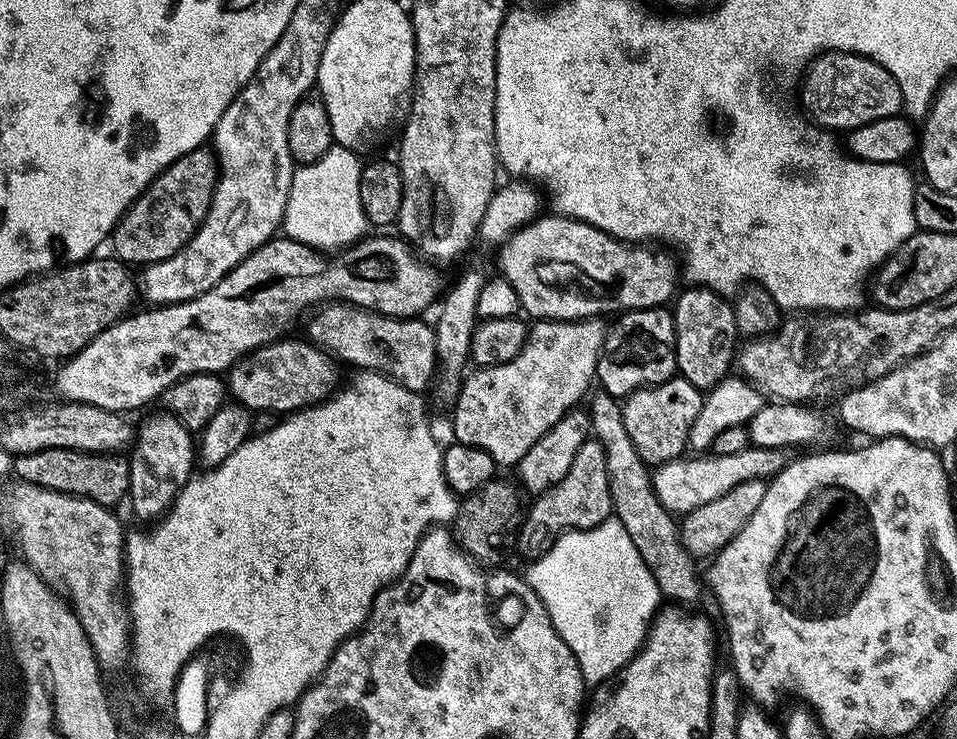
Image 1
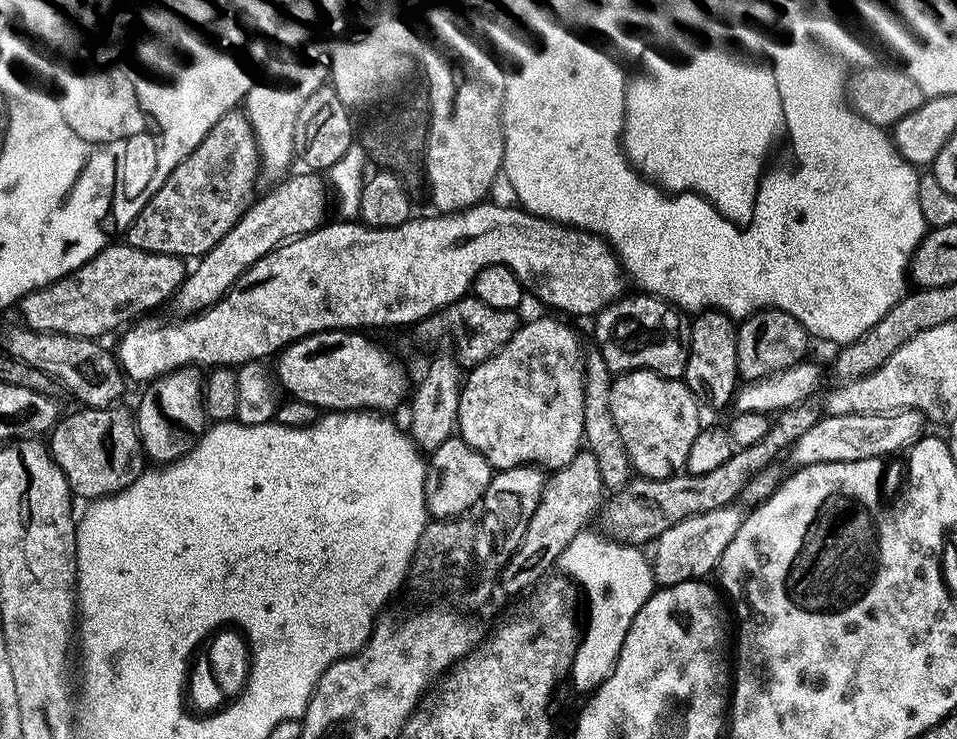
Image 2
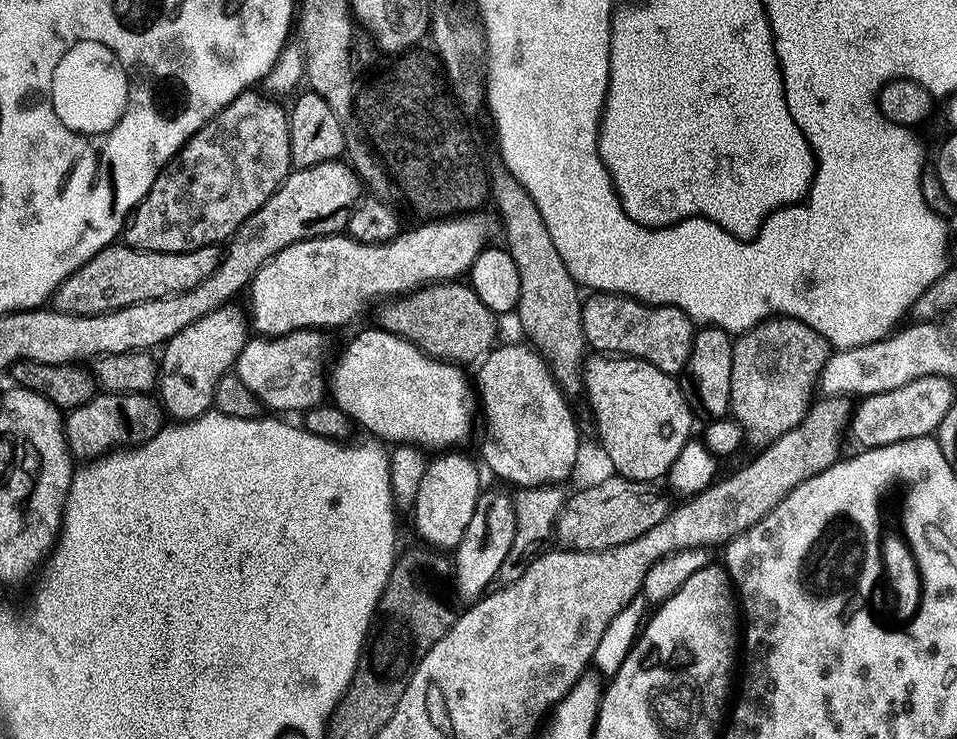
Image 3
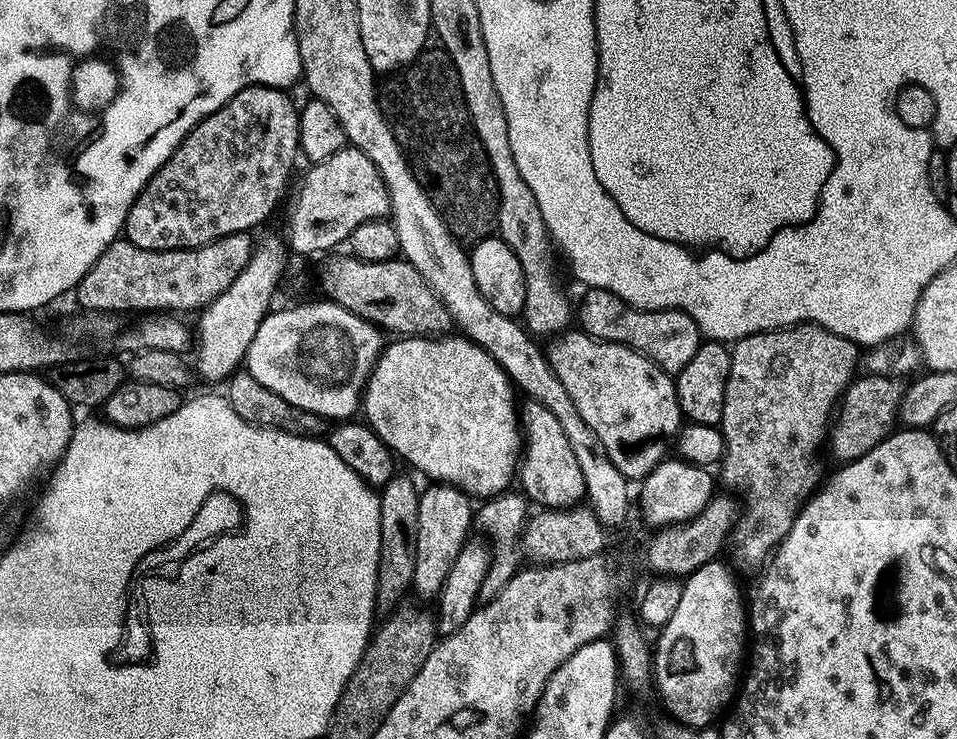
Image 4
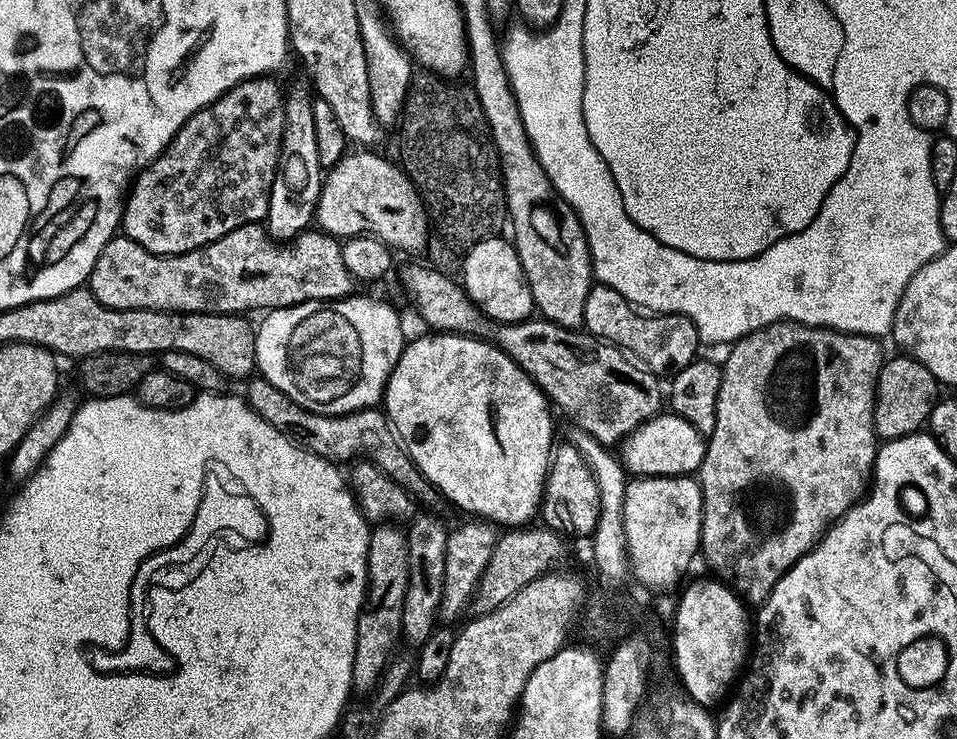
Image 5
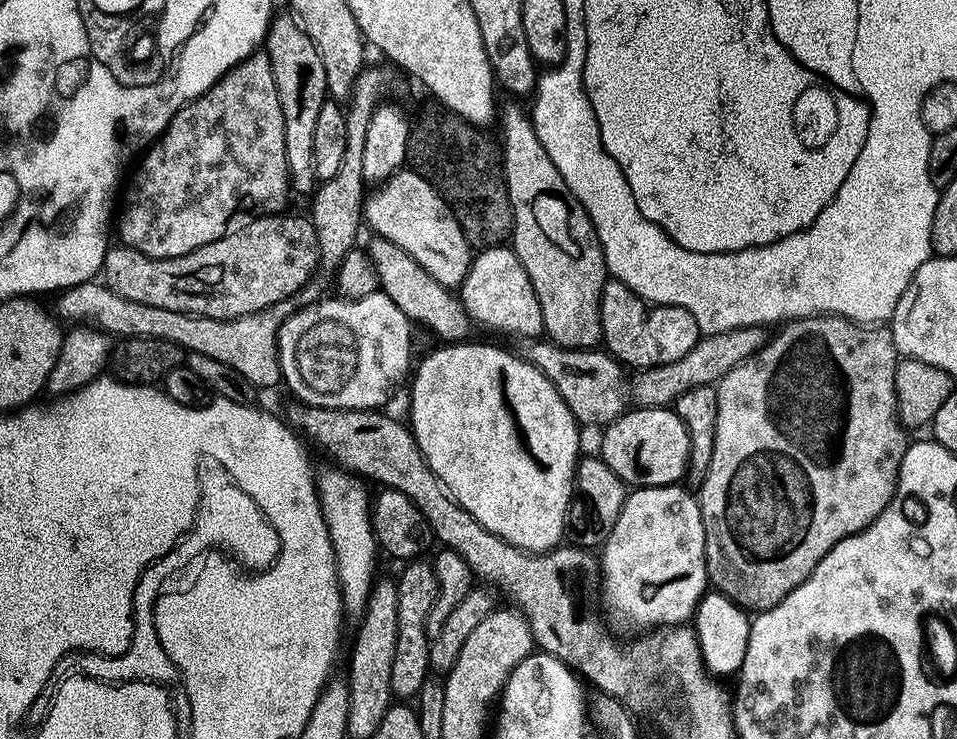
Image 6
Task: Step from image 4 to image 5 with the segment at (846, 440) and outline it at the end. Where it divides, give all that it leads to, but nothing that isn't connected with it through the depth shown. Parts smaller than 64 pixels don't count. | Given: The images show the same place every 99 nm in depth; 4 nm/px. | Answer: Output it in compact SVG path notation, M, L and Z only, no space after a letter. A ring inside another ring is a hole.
M907 354L899 355L893 360L892 357L885 359L876 383L876 409L872 415L872 424L881 441L897 440L921 431L932 414L932 405L938 400L938 381L930 374L930 370Z

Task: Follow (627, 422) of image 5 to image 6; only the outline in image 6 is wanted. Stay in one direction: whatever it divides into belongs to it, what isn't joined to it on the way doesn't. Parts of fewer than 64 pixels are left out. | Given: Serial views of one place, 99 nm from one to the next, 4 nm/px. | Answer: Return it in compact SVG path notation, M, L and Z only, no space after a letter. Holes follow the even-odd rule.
M376 242L370 248L370 259L376 266L382 291L405 312L409 320L425 324L444 342L464 342L471 337L468 335L474 329L474 324L468 319L468 312L459 295L453 289L442 286L442 282L430 278L430 274L426 274L426 270L422 270L422 266L410 258L410 254L393 244ZM536 338L522 351L523 359L533 364L558 390L558 394L581 425L607 426L623 416L628 404L625 369L615 356L596 348L561 348L547 338ZM624 371L624 372L623 372ZM628 404L628 405L627 405Z

